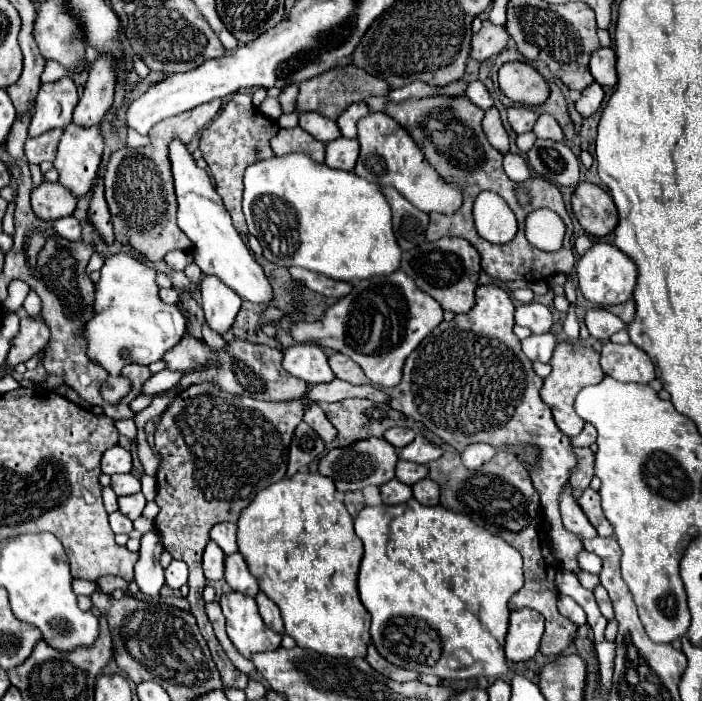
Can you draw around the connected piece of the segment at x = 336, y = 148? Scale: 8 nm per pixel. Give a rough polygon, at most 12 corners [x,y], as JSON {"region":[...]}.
{"region":[[356,139],[326,145],[326,165],[352,171],[360,153]]}

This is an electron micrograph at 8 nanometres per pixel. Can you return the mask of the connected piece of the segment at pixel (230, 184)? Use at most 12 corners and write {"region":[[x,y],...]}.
{"region":[[236,93],[200,151],[240,235],[242,175],[274,157],[278,123]]}

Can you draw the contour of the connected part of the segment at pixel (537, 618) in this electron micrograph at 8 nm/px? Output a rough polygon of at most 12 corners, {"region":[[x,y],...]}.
{"region":[[534,609],[510,613],[504,653],[508,661],[536,655],[544,617]]}

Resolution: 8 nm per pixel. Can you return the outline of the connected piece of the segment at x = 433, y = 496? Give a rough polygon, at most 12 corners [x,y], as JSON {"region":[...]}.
{"region":[[432,479],[412,485],[422,505],[438,505],[440,489]]}

